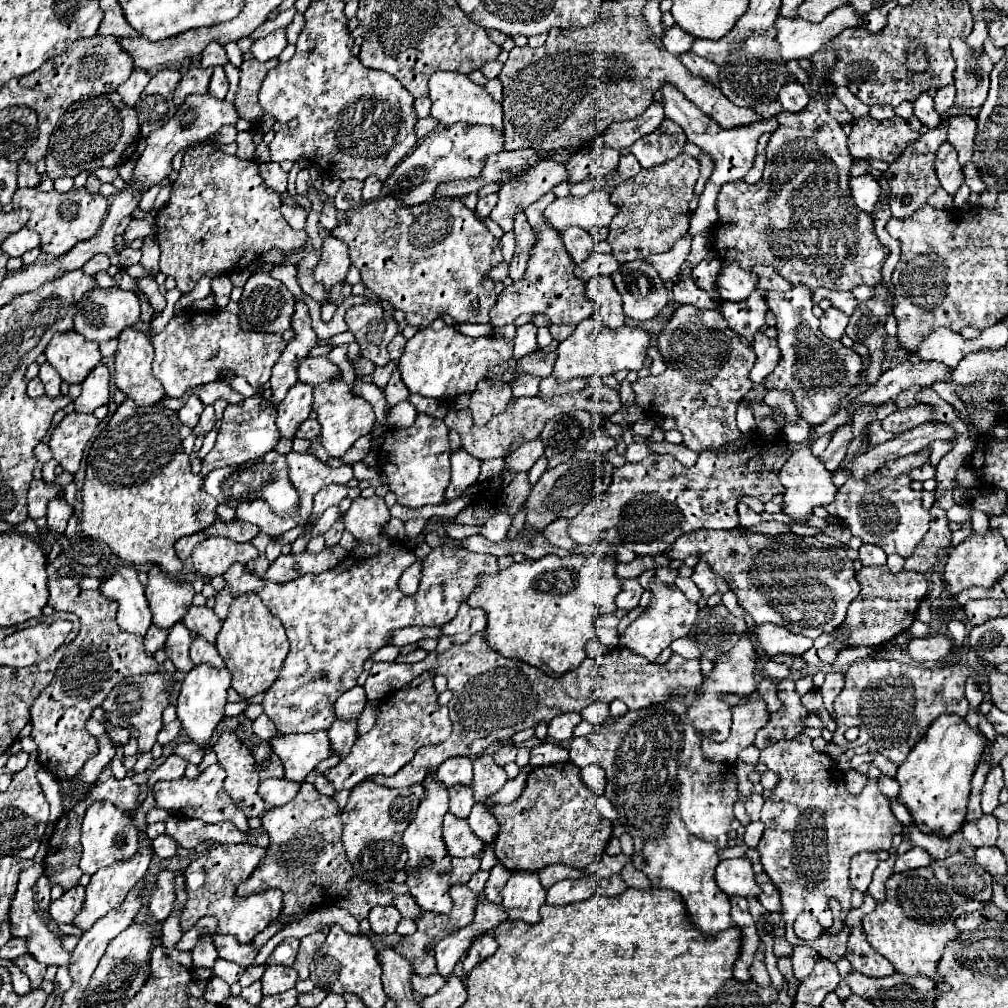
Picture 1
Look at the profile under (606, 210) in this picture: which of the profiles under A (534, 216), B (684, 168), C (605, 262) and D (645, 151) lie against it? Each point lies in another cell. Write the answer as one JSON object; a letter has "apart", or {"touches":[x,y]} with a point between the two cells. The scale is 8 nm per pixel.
{"A":{"touches":[543,215]},"B":{"touches":[614,205]},"C":"apart","D":"apart"}

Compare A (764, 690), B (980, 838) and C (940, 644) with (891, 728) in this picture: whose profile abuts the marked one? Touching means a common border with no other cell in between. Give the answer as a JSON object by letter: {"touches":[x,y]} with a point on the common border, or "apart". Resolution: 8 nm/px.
{"A":"apart","B":"apart","C":{"touches":[924,663]}}

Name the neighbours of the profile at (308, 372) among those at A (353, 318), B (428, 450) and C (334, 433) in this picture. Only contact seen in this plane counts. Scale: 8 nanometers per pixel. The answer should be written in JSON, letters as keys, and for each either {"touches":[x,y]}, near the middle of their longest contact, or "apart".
{"A":"apart","B":"apart","C":{"touches":[327,381]}}

